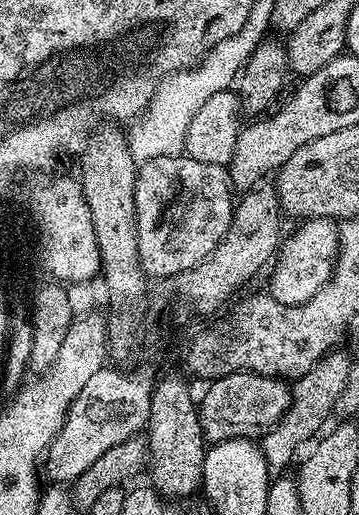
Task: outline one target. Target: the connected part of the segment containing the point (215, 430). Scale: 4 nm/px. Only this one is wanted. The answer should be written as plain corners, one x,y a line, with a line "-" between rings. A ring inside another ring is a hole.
228,372
226,376
216,377
213,384
202,396
199,396
199,407
197,417
201,423
201,429
206,441
216,442
218,440
251,440
256,441
265,435
283,418
283,414
289,408
293,400
293,393
286,381
275,376
264,376
254,372

